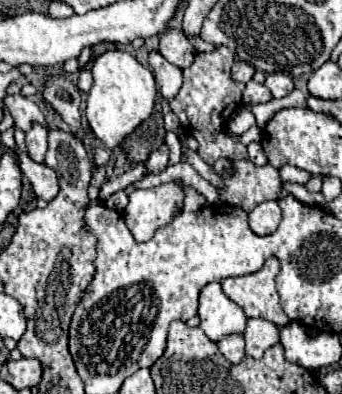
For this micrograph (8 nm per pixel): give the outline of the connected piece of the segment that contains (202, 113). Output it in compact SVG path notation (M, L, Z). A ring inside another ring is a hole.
M216 47L214 53L198 53L194 63L184 69L184 85L180 93L170 101L170 109L178 115L182 127L200 143L198 155L208 165L214 165L220 157L230 157L234 161L248 159L246 147L224 133L228 119L238 111L242 103L244 91L242 83L230 79L230 67L234 59L236 55L228 47Z

